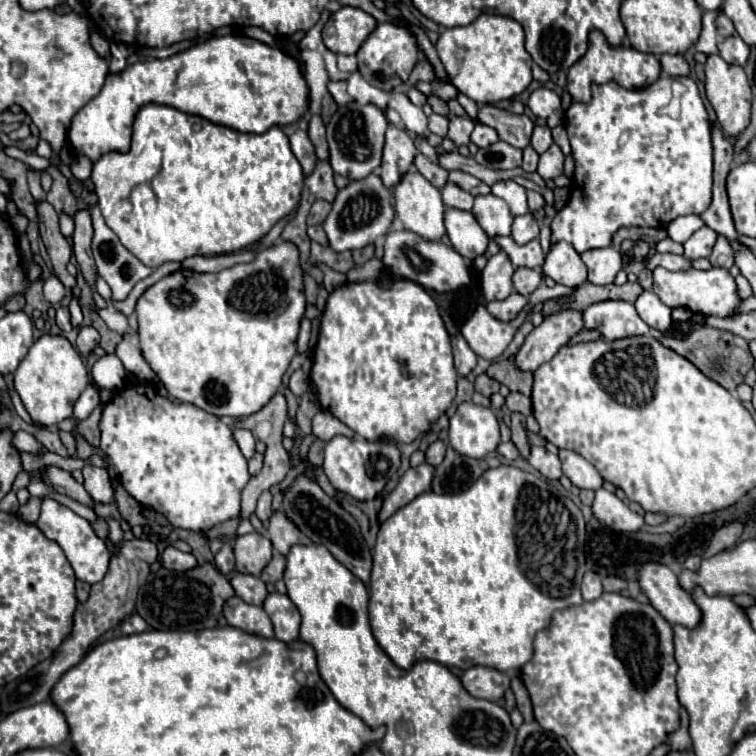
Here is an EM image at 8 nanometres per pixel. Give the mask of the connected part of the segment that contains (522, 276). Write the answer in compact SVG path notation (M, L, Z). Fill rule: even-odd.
M517 268L515 274L513 274L513 286L515 286L515 292L523 294L523 296L529 296L539 284L543 282L543 274L539 268Z

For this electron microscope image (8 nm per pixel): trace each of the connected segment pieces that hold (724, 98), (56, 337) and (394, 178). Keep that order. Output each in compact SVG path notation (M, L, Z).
M711 54L707 56L705 62L705 76L707 76L705 78L707 98L717 114L719 124L723 126L727 136L731 138L739 136L749 126L749 118L751 118L751 90L749 90L745 70L737 64L727 64L719 54Z
M43 334L35 340L13 376L13 386L21 396L25 410L41 426L53 426L65 418L71 418L73 402L85 388L85 382L89 382L87 368L73 344L61 334Z
M389 124L385 134L385 150L381 164L381 180L387 188L397 186L401 176L413 168L413 158L417 148L405 128L397 124Z

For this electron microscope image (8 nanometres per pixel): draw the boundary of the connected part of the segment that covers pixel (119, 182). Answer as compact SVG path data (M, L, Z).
M147 104L135 116L131 150L127 154L109 152L99 158L93 164L91 180L107 226L145 266L159 268L165 262L183 262L197 254L231 254L259 242L297 206L303 170L291 152L287 134L279 126L263 134L241 134L171 106Z

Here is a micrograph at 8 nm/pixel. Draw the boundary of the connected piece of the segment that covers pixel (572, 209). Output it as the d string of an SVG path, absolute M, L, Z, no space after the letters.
M663 74L647 88L625 90L617 82L593 84L589 102L573 102L567 110L567 134L575 158L575 176L569 202L555 214L551 242L567 240L581 254L591 248L611 246L613 234L621 226L651 226L665 228L671 220L685 214L701 214L711 202L711 176L713 176L713 147L709 114L697 84L685 76L687 92L681 100L681 116L669 118L668 111L659 111L671 100L673 78Z

